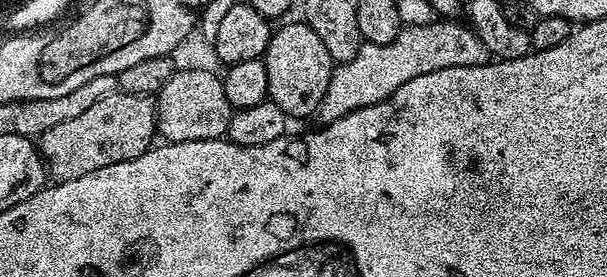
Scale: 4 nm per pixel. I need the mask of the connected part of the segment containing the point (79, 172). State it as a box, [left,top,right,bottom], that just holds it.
[37,90,157,183]

